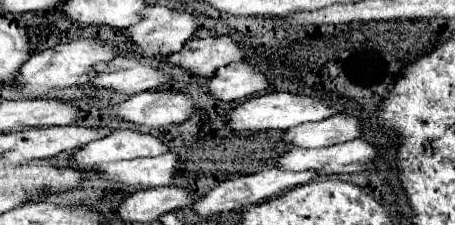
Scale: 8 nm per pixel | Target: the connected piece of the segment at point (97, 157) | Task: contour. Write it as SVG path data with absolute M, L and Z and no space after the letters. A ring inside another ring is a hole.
M127 128L127 130L115 130L109 136L95 140L85 148L77 150L73 154L75 160L73 166L89 170L91 166L99 166L105 162L131 160L139 156L159 156L163 152L169 152L165 140L155 138L153 134Z

